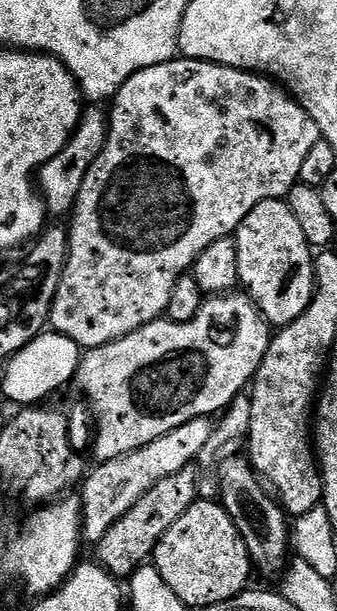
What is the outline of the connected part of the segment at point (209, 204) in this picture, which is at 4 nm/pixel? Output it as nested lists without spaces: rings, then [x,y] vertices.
[[[182,56],[129,76],[129,80],[121,84],[121,88],[110,103],[105,148],[101,156],[93,160],[93,168],[89,168],[89,176],[85,176],[85,184],[81,184],[81,192],[69,218],[71,226],[69,225],[67,240],[67,263],[63,266],[63,279],[53,300],[50,329],[54,333],[69,336],[69,340],[76,342],[84,351],[89,351],[129,336],[141,327],[148,326],[150,322],[160,321],[167,313],[169,296],[173,296],[173,284],[177,284],[182,274],[188,273],[194,267],[197,256],[201,256],[201,252],[205,252],[205,248],[209,248],[213,240],[232,237],[245,220],[245,216],[249,216],[249,212],[257,208],[257,204],[261,204],[267,198],[286,199],[289,191],[299,182],[305,155],[313,149],[313,144],[320,140],[317,124],[303,111],[303,107],[294,97],[270,77],[235,70],[232,66],[218,66],[216,62],[202,62],[196,58]]]

